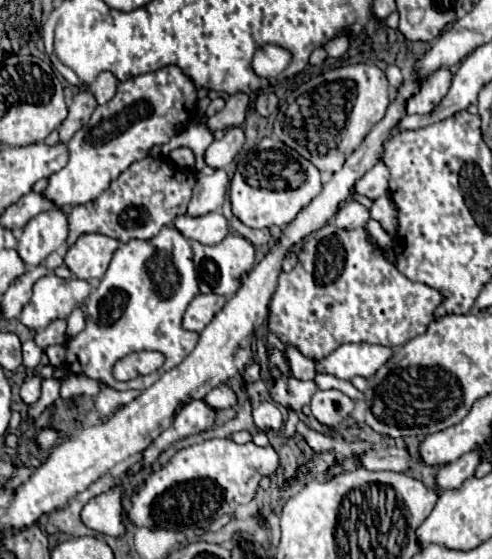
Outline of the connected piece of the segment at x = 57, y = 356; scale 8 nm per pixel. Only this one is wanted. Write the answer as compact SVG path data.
M63 345L47 347L47 349L45 349L45 355L49 357L49 361L51 361L53 367L55 367L55 365L63 365L63 361L65 361L65 347L63 347Z

